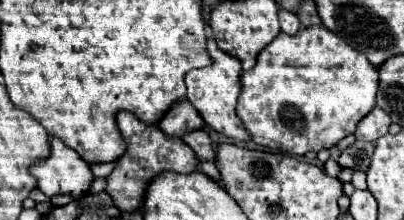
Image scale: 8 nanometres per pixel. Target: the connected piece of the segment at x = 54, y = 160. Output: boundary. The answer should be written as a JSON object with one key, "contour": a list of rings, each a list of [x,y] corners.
{"contour":[[[51,138],[51,156],[35,162],[29,172],[37,178],[37,188],[47,198],[55,194],[73,194],[81,198],[93,178],[89,164],[59,138]]]}

